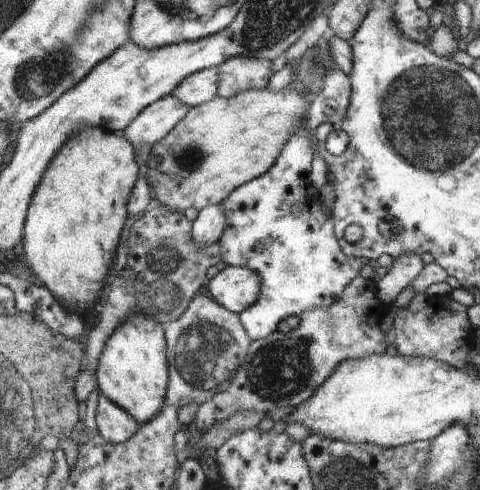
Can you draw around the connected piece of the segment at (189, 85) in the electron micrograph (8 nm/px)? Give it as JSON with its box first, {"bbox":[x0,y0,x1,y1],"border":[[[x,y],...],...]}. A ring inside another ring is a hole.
{"bbox":[174,67,221,107],"border":[[[217,67],[197,72],[189,76],[174,92],[174,95],[189,106],[197,107],[203,103],[211,102],[219,96],[221,90],[221,76]]]}

